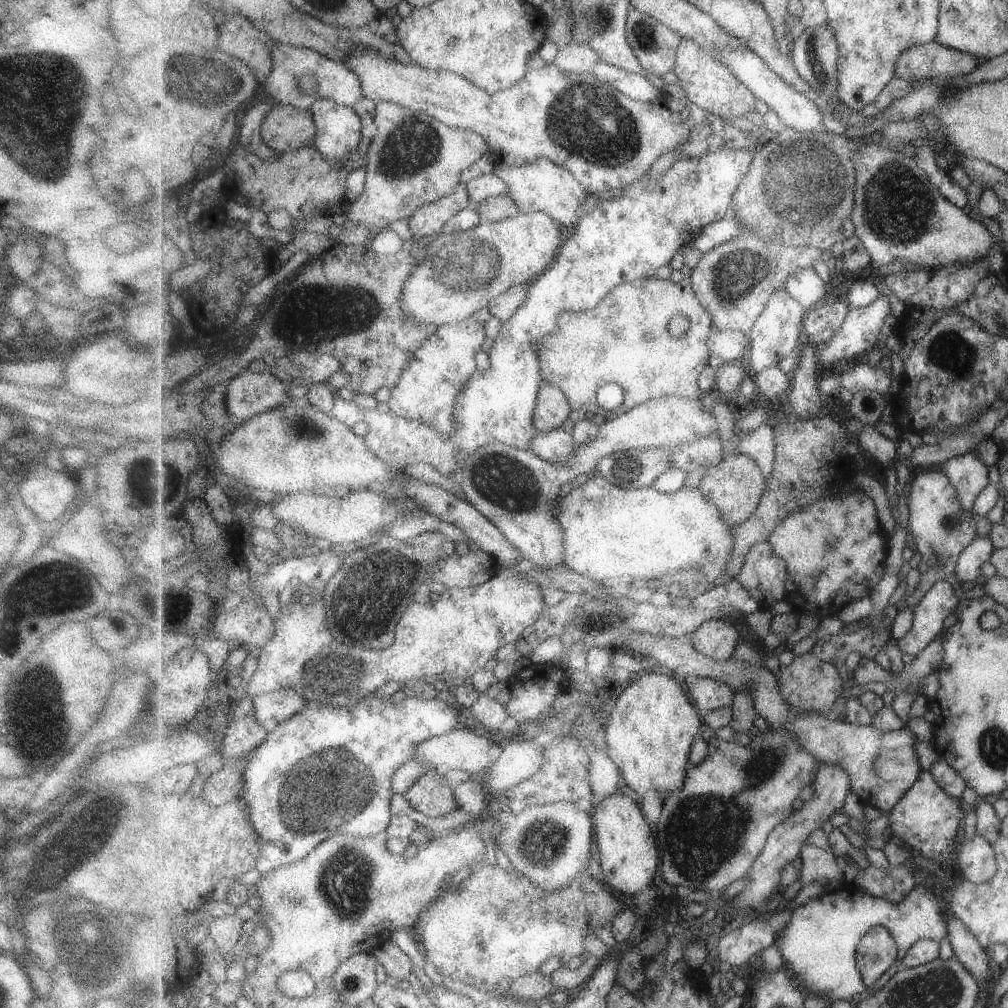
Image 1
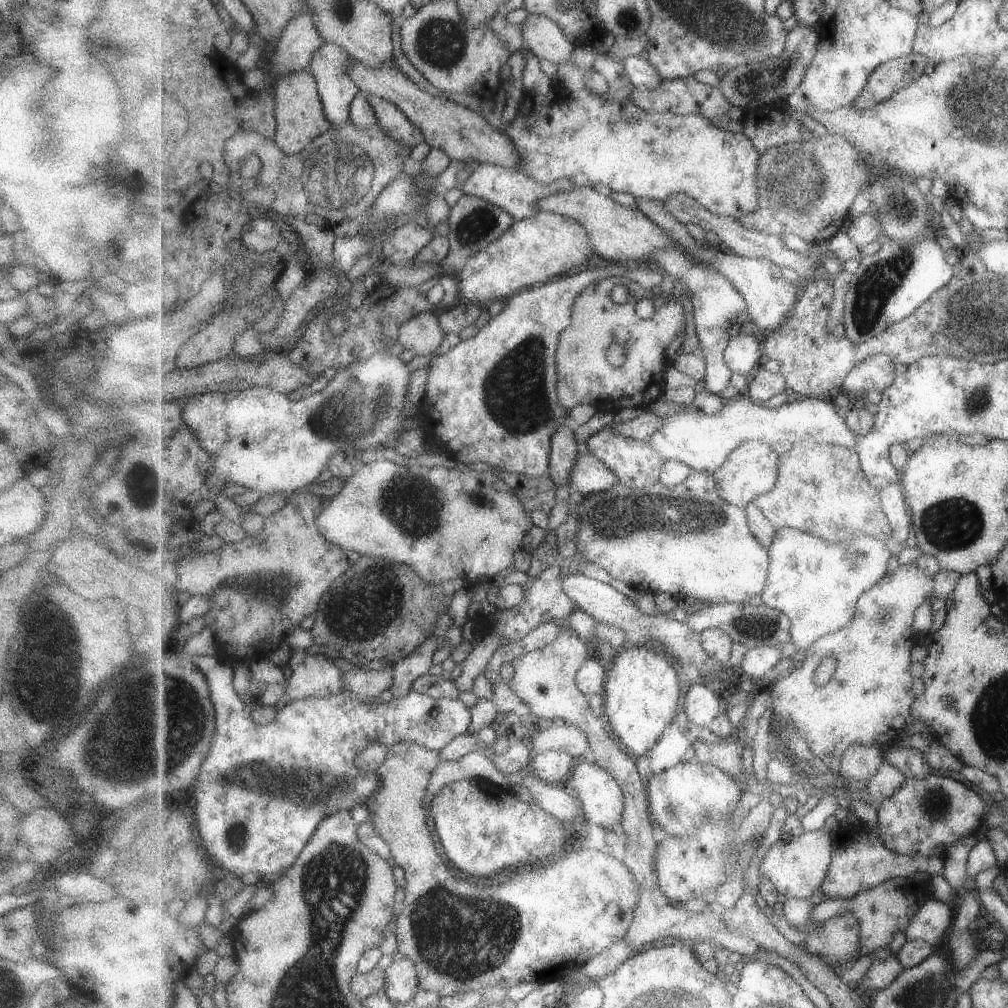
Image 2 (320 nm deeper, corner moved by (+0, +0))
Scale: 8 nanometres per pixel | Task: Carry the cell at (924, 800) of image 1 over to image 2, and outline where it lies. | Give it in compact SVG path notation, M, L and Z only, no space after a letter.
M934 771L925 778L906 777L904 784L892 797L876 805L878 835L883 844L893 852L943 858L954 844L971 835L977 835L984 828L989 805L990 798L946 773Z

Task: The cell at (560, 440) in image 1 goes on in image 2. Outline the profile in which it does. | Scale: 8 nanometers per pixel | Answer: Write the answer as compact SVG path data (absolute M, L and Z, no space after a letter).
M591 452L581 455L572 472L569 492L579 492L583 497L611 490L620 483L619 477Z

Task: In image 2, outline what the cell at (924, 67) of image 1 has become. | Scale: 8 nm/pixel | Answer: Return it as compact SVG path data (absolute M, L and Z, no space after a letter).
M911 52L879 65L853 106L859 110L868 109L889 100L896 92L915 82L927 64L926 56Z

